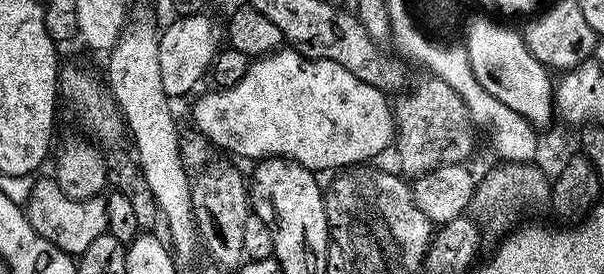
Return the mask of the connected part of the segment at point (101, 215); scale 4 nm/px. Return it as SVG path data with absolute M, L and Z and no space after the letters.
M45 168L33 175L32 191L26 203L28 223L50 244L54 244L62 252L79 256L90 248L95 238L107 234L106 204L104 198L97 196L86 200L74 200L62 192L58 176L51 169Z

